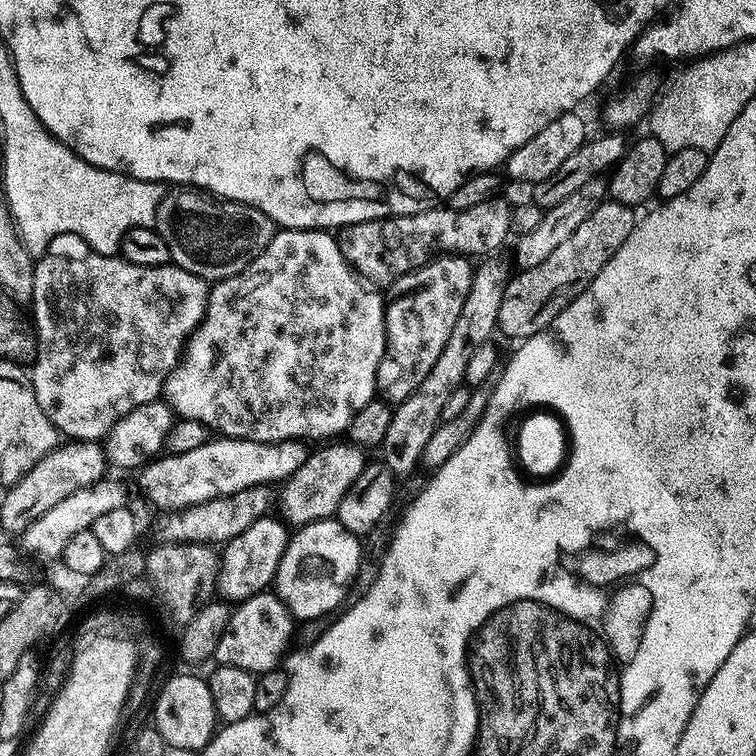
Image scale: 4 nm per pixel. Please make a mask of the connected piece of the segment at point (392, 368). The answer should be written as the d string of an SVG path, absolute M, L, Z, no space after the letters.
M464 254L437 255L421 268L399 276L387 289L384 353L376 375L376 387L383 399L399 402L410 398L426 383L426 374L434 370L434 362L438 362L442 346L446 346L446 338L450 338L454 322L462 314L462 302L470 294L474 264L468 260Z

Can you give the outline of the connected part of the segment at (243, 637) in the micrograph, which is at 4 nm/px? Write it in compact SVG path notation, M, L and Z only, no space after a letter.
M265 590L249 600L241 600L231 609L231 616L224 628L214 655L216 664L238 666L253 674L272 672L281 667L282 661L289 655L292 644L292 624L294 617L288 611L275 591Z

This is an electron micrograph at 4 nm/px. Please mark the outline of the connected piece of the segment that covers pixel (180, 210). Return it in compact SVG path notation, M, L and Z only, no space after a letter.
M176 190L173 194L165 195L160 204L160 213L156 215L156 224L162 238L170 246L172 263L176 267L186 270L190 274L200 276L209 282L224 280L227 276L236 276L244 272L262 250L271 242L274 235L274 225L262 210L258 210L249 204L240 204L237 200L217 198L211 194L205 194L200 190Z

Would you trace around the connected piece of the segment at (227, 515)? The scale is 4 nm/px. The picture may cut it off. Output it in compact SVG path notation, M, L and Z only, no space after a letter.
M259 484L258 486L246 486L246 490L238 490L238 494L230 494L229 496L219 496L210 502L202 502L201 504L192 504L189 508L183 509L179 514L169 515L168 521L164 524L163 539L168 542L181 542L185 544L211 544L213 546L223 546L228 541L233 540L238 534L242 534L242 530L246 530L250 526L254 526L254 522L258 522L264 516L269 515L273 511L272 507L277 507L278 492L271 484Z

